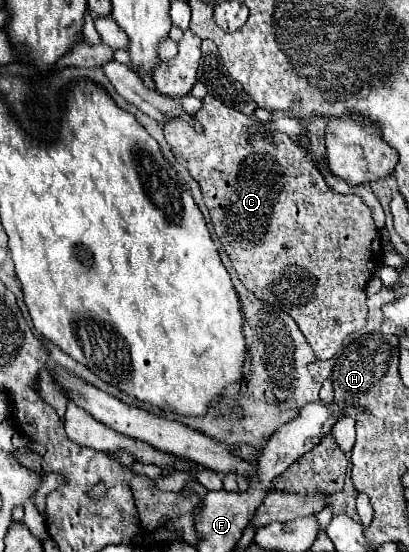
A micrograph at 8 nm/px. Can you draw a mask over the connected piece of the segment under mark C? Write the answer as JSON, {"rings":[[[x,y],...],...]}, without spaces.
{"rings":[[[206,95],[204,107],[196,113],[196,119],[202,125],[200,131],[184,121],[168,121],[164,125],[164,135],[176,161],[200,183],[214,231],[232,267],[252,293],[276,309],[286,309],[286,313],[294,317],[320,359],[330,359],[340,349],[346,335],[366,325],[366,285],[382,255],[372,209],[358,195],[334,193],[312,157],[286,133],[270,131],[210,95]]]}

